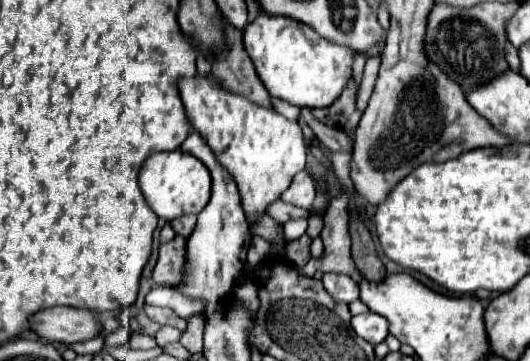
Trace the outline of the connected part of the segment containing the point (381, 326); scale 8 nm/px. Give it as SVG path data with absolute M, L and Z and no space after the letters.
M365 312L365 314L359 314L359 316L353 316L351 320L351 326L353 330L357 332L357 336L361 336L363 340L367 340L369 344L379 344L387 338L387 320L383 316L377 316L373 312Z

